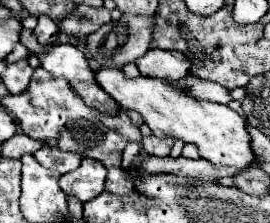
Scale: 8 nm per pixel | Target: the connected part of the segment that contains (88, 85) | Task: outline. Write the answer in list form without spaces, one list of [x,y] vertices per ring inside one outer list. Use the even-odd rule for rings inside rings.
[[[22,30],[20,42],[22,42],[28,50],[36,52],[36,56],[38,56],[40,62],[42,62],[42,68],[46,68],[50,74],[54,74],[54,76],[66,76],[66,78],[70,80],[72,88],[86,100],[86,104],[90,104],[90,106],[94,106],[94,108],[98,108],[100,112],[110,114],[110,116],[116,116],[116,114],[118,114],[120,106],[118,106],[118,104],[102,90],[102,86],[96,82],[94,70],[88,66],[88,60],[86,60],[86,56],[84,56],[84,52],[82,52],[80,48],[76,48],[76,46],[72,46],[72,44],[56,44],[54,48],[48,48],[48,52],[44,52],[42,46],[34,40],[34,34],[32,34],[30,30]]]

